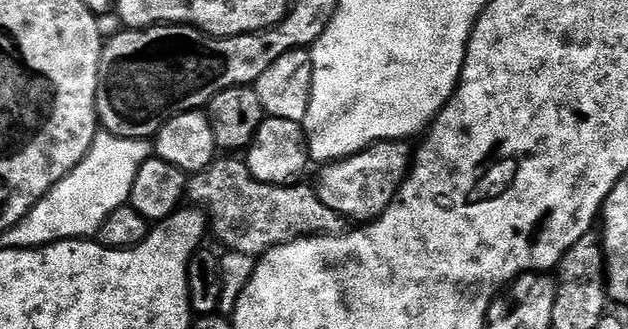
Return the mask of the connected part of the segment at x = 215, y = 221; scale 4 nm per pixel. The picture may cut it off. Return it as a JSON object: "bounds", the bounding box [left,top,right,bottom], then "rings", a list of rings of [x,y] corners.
{"bounds":[189,156,337,256],"rings":[[[223,156],[218,160],[212,162],[212,164],[206,169],[202,170],[199,173],[196,173],[194,177],[190,179],[189,182],[189,198],[196,207],[202,208],[209,215],[210,225],[213,227],[213,230],[216,230],[219,233],[219,238],[223,242],[228,242],[228,247],[234,248],[240,254],[249,254],[252,256],[258,255],[260,252],[279,245],[280,242],[288,241],[292,236],[307,236],[312,232],[331,232],[336,229],[335,222],[337,223],[337,215],[329,208],[325,208],[325,204],[321,204],[321,200],[316,196],[314,189],[310,185],[303,186],[304,184],[292,184],[289,186],[267,186],[263,182],[259,182],[257,179],[252,178],[250,174],[247,173],[246,165],[234,162],[234,157]]]}

